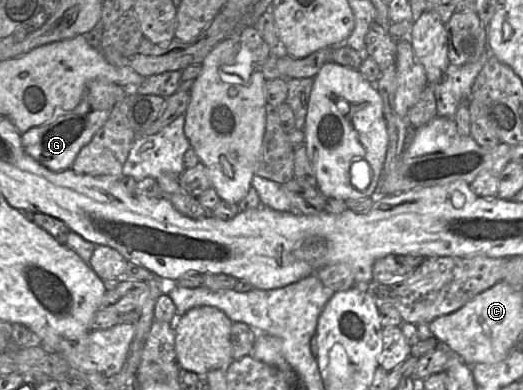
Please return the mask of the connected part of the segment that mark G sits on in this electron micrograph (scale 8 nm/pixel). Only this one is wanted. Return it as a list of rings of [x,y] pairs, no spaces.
[[[105,79],[88,81],[81,102],[73,110],[21,134],[24,150],[51,171],[70,169],[82,147],[90,142],[97,130],[107,121],[114,105],[125,96],[125,89],[116,83]]]

